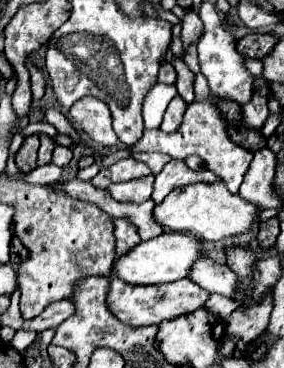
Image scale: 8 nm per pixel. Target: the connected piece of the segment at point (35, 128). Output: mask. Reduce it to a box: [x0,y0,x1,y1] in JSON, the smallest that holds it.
[22,121,58,138]

